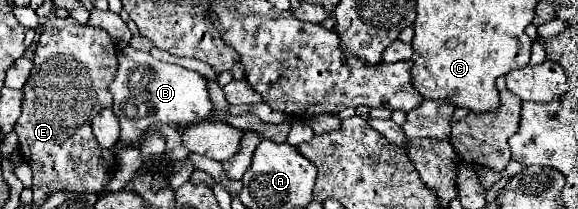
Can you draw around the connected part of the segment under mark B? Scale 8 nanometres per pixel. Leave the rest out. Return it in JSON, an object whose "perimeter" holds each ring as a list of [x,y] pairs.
{"perimeter":[[[124,47],[118,53],[118,71],[114,83],[110,83],[112,109],[120,121],[120,139],[134,143],[142,131],[148,131],[154,123],[166,125],[190,125],[204,119],[214,107],[208,99],[206,79],[180,65],[162,63],[150,53]]]}

